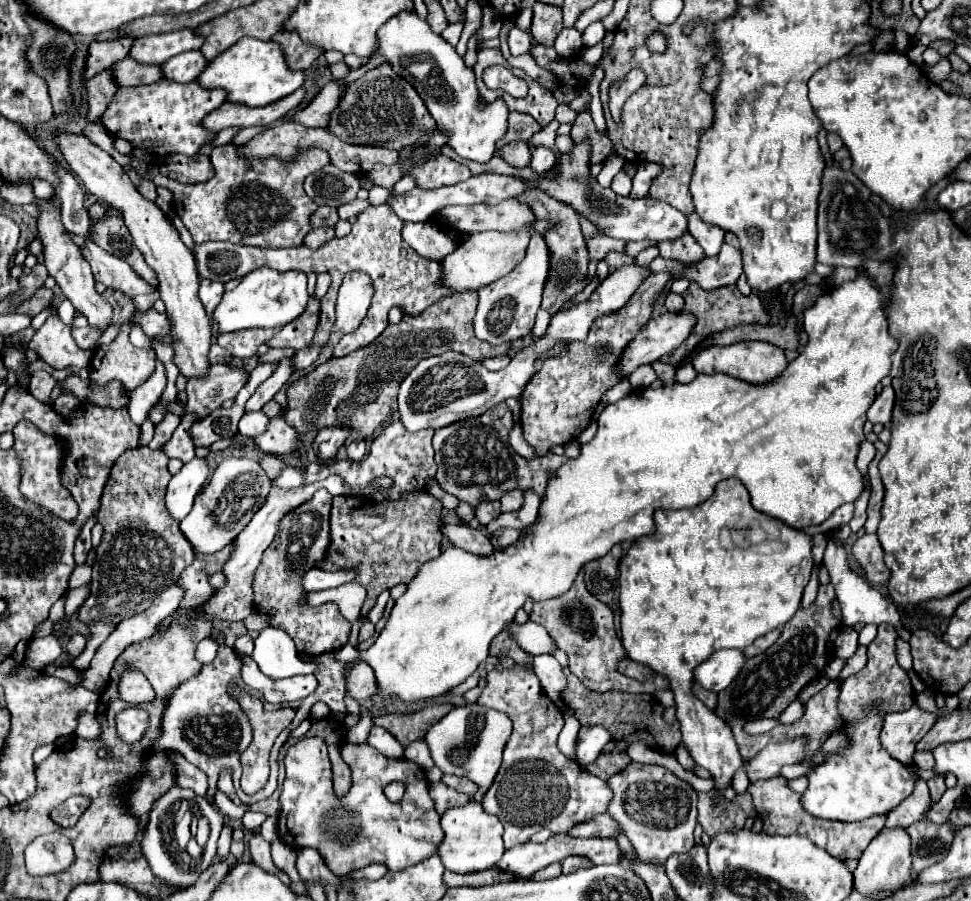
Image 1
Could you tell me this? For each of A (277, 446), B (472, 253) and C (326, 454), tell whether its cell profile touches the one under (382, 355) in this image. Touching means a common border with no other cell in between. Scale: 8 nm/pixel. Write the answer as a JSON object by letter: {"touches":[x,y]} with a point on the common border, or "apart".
{"A":{"touches":[289,424]},"B":{"touches":[464,291]},"C":{"touches":[335,426]}}

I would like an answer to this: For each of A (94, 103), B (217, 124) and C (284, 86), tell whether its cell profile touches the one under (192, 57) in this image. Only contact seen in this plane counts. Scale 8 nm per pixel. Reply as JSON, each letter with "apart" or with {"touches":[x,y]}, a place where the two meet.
{"A":"apart","B":"apart","C":{"touches":[201,70]}}

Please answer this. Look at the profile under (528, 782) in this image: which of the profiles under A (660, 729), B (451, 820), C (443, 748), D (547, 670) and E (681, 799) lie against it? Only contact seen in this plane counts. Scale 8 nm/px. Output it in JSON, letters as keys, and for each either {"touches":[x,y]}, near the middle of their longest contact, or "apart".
{"A":{"touches":[595,775]},"B":{"touches":[499,819]},"C":{"touches":[505,744]},"D":{"touches":[544,689]},"E":{"touches":[612,795]}}

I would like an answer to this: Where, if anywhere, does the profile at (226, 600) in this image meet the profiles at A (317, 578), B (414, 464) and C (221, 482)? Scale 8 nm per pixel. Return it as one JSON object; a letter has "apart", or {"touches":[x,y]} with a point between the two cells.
{"A":"apart","B":{"touches":[314,482]},"C":{"touches":[253,515]}}

